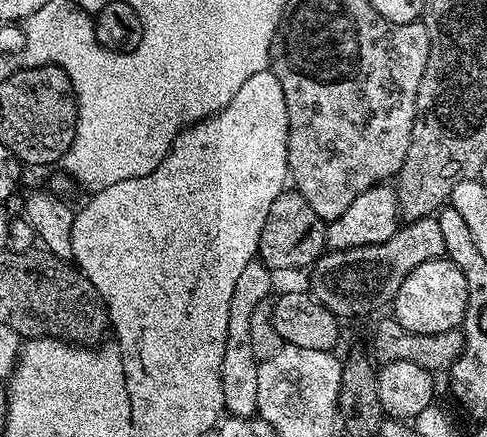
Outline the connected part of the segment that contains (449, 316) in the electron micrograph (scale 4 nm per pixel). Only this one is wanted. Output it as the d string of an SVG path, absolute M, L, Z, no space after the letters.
M439 259L420 263L420 267L409 273L404 283L400 283L392 302L392 316L400 323L400 327L408 331L436 335L440 331L452 331L461 326L467 303L468 287L460 267L453 265L449 259Z

